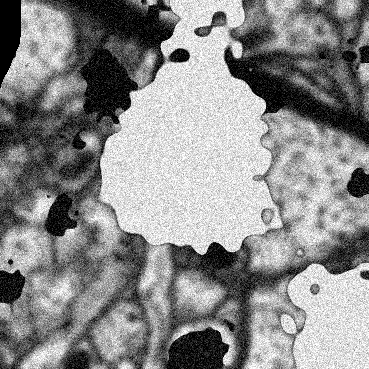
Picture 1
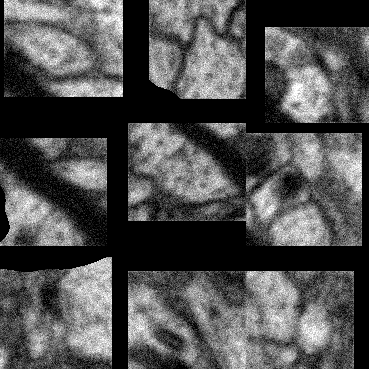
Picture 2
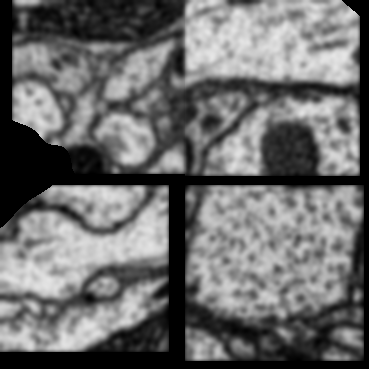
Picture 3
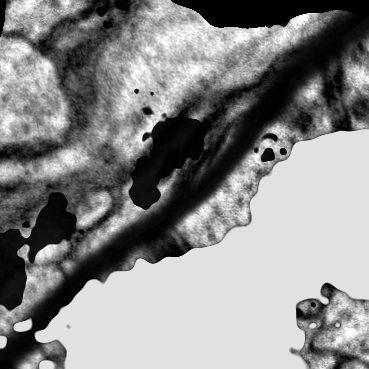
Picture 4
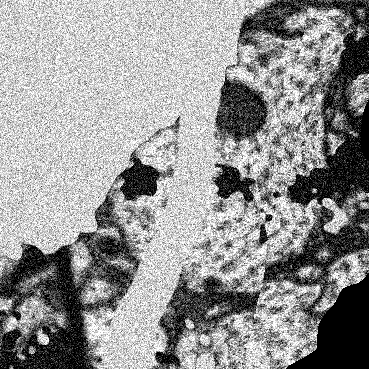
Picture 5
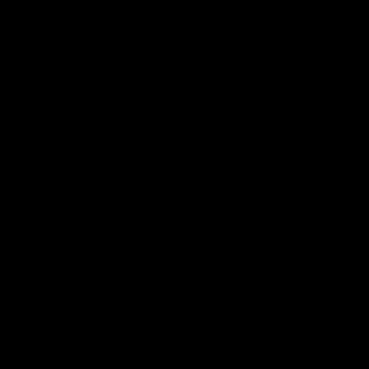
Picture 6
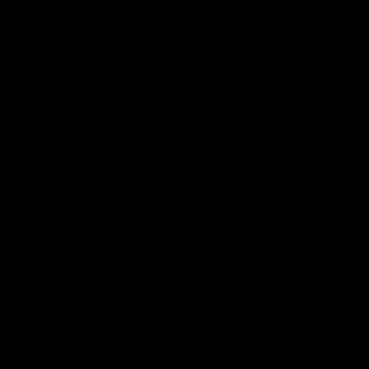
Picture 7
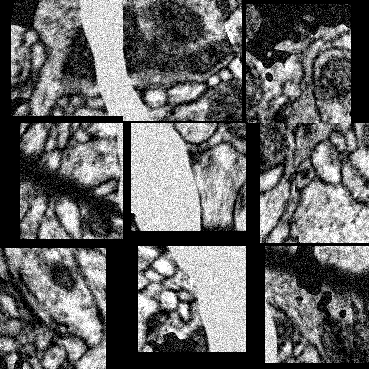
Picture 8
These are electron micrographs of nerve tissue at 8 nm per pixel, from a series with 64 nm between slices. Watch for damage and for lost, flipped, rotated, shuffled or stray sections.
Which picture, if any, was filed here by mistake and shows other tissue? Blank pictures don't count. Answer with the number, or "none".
8

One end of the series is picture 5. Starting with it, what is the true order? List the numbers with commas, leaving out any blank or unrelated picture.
5, 3, 4, 2, 1

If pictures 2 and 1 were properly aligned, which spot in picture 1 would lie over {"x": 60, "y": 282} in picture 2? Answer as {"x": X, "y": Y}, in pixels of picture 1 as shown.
{"x": 11, "y": 104}

